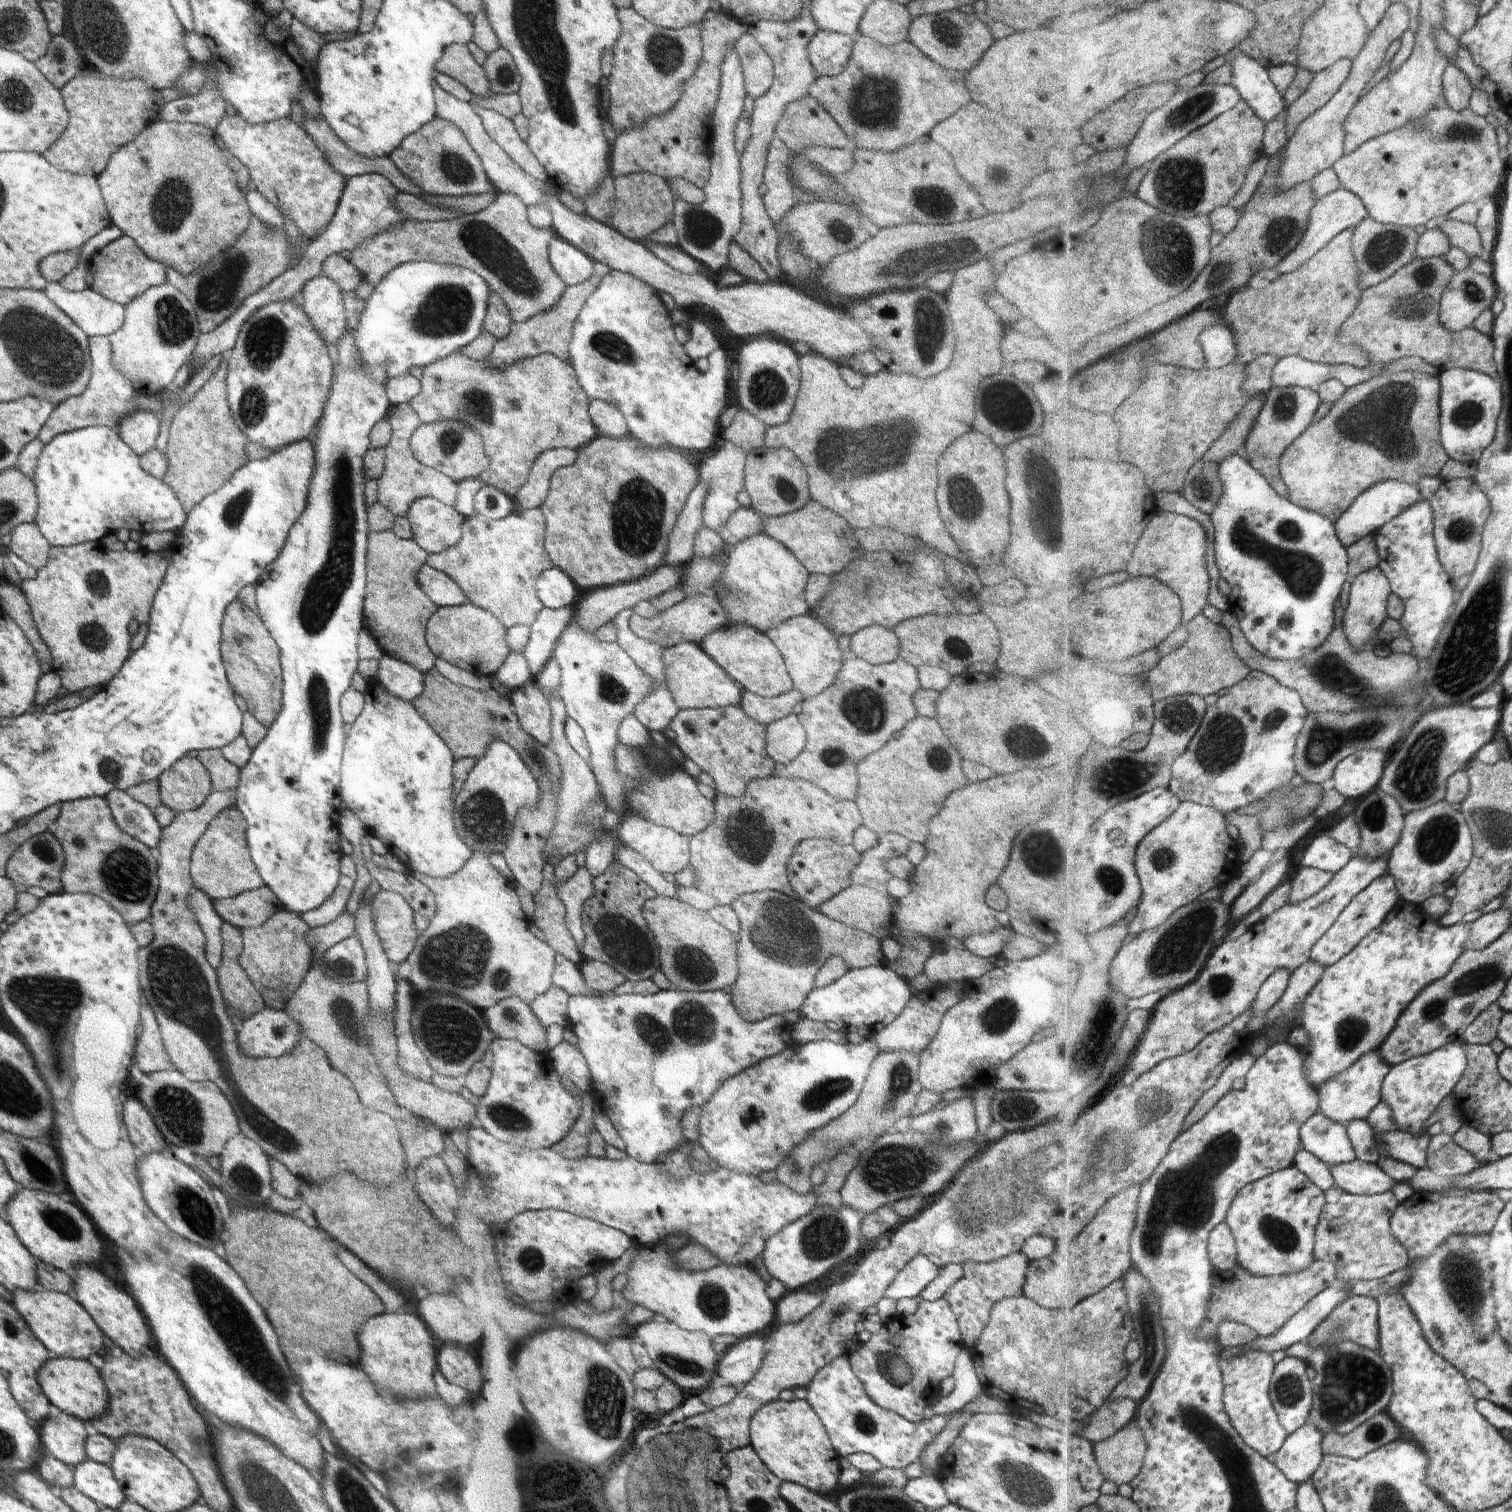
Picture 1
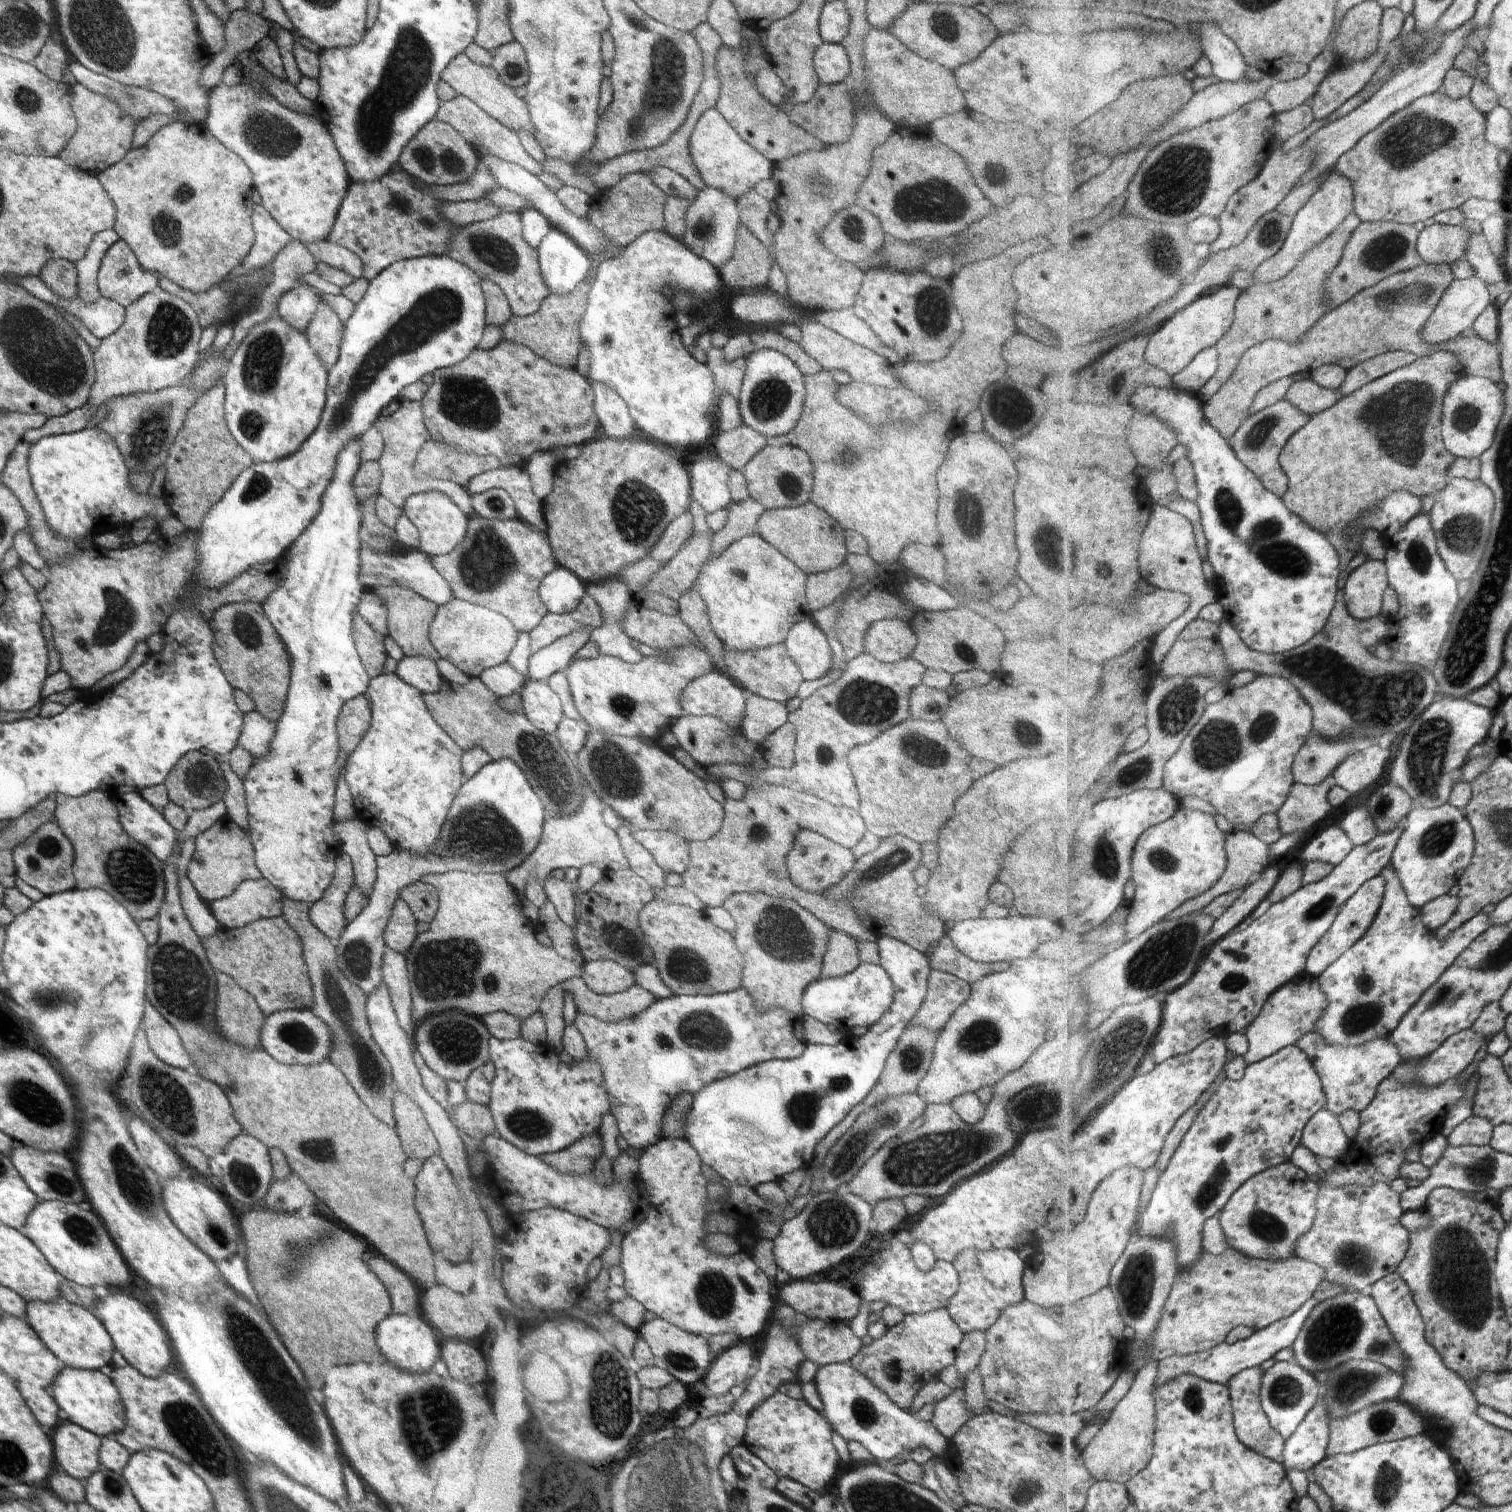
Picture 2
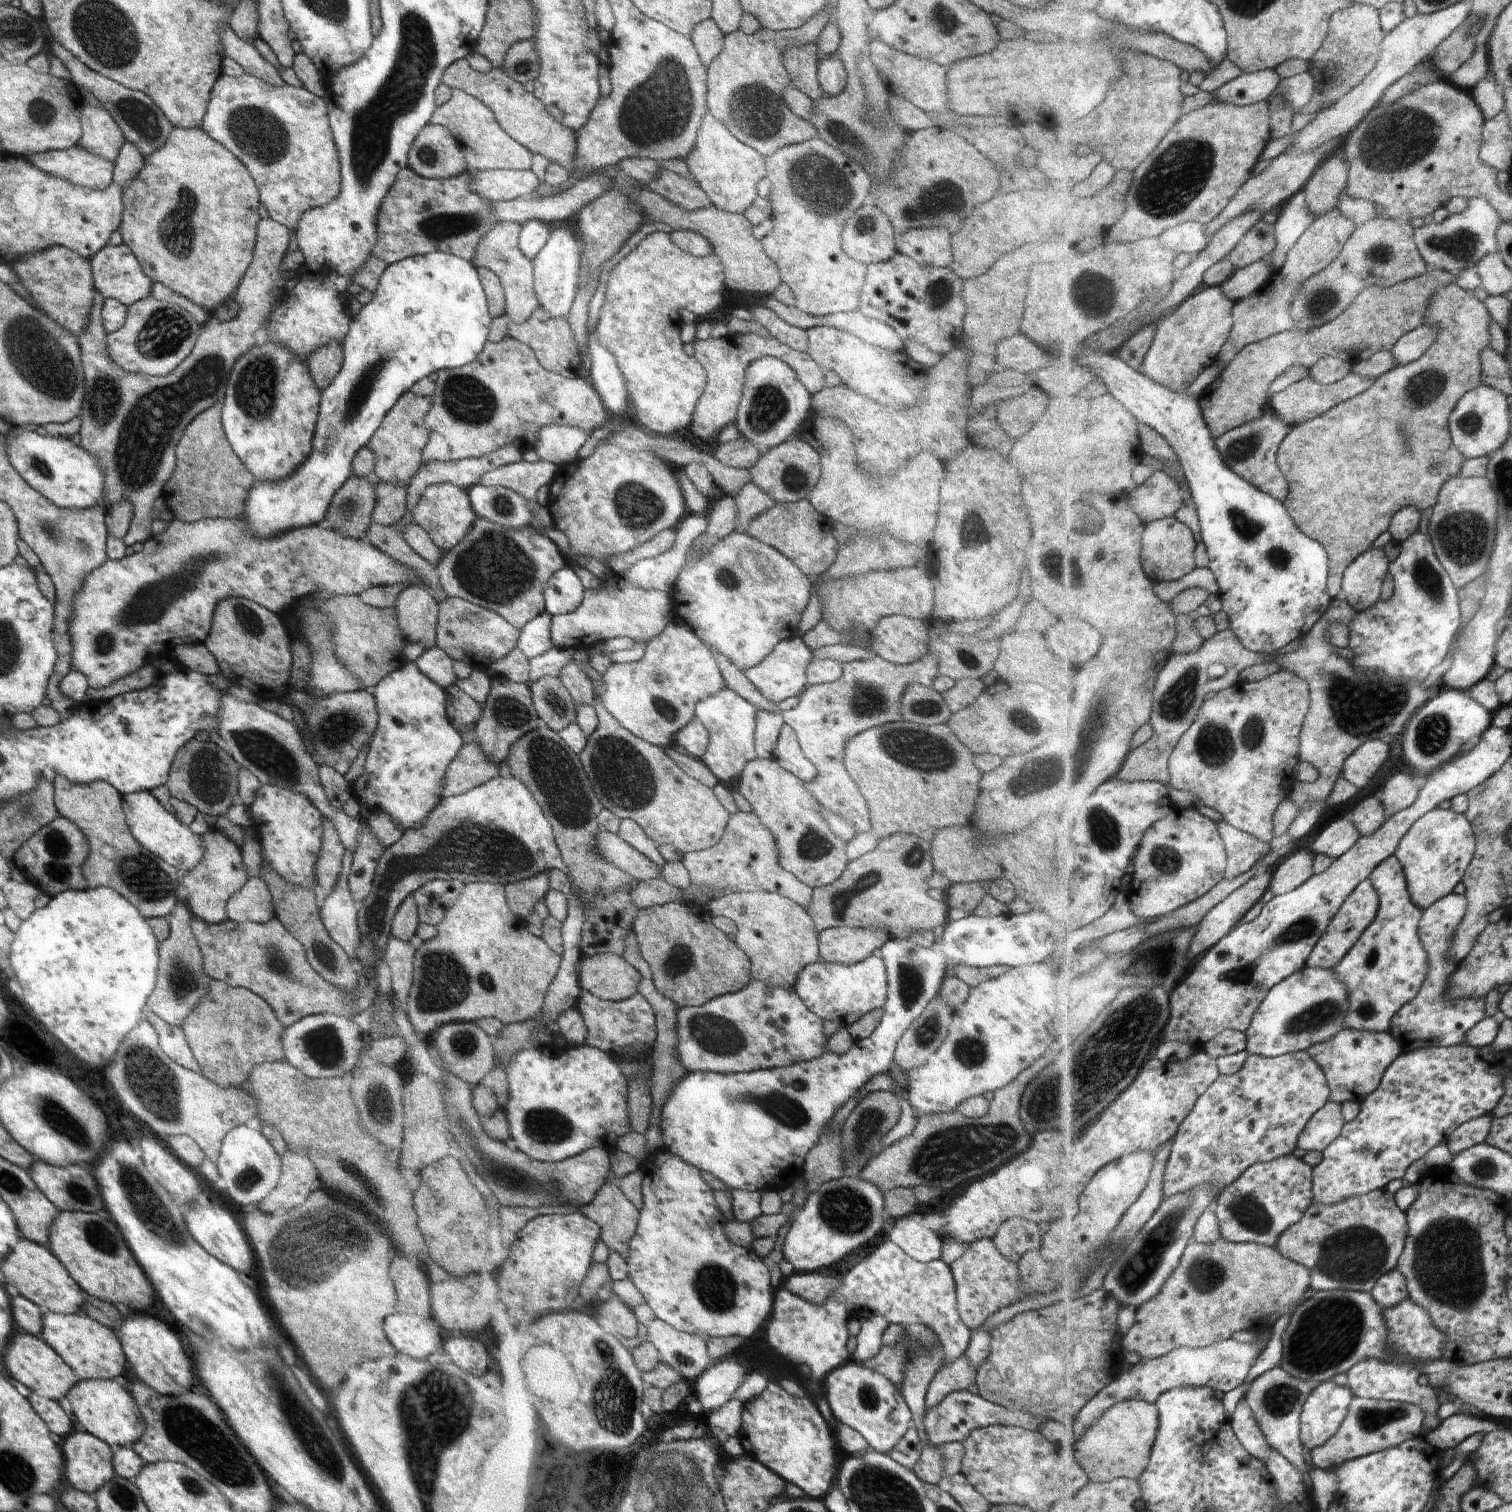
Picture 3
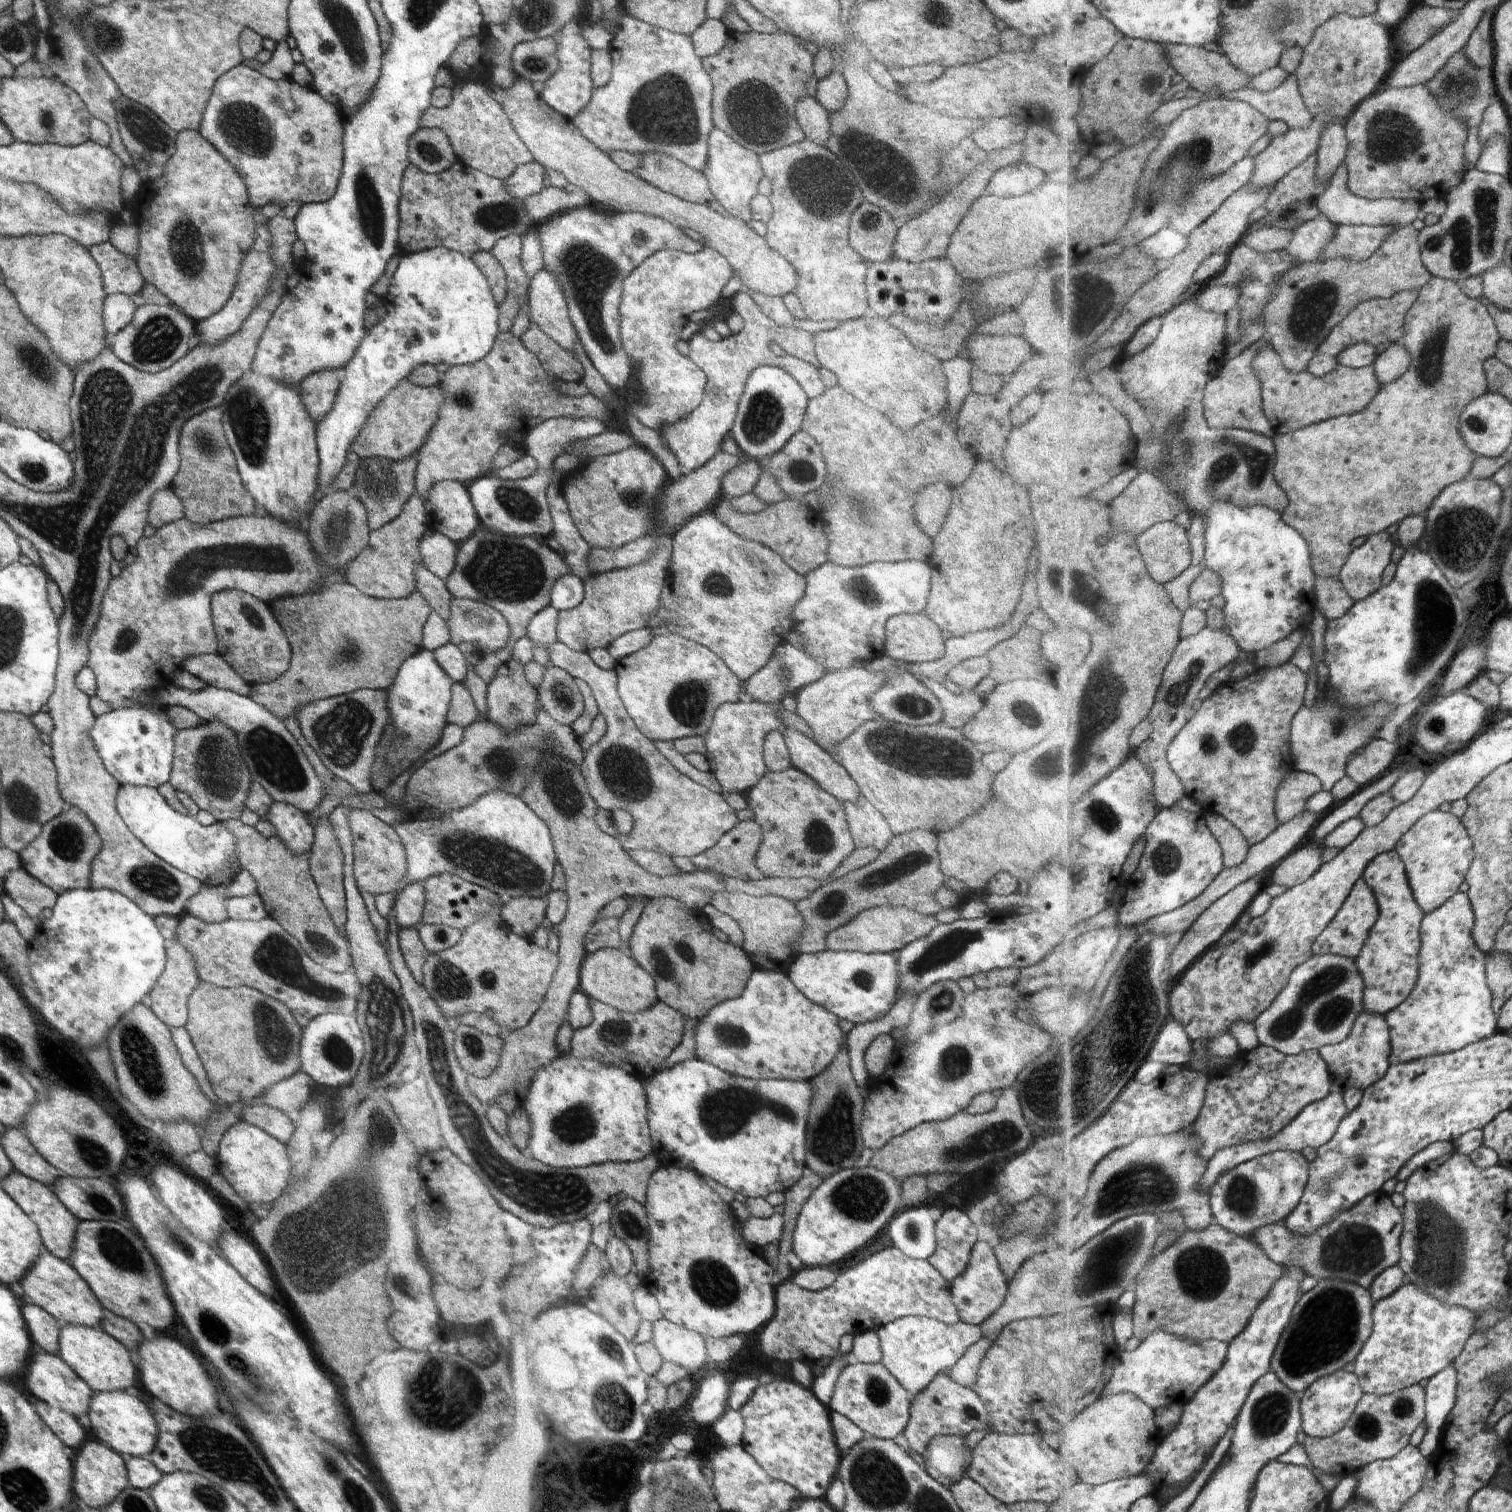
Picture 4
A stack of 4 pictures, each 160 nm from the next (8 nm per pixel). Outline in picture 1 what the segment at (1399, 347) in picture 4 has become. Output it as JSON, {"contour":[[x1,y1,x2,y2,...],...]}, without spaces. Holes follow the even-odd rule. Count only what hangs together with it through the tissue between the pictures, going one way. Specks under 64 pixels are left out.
{"contour":[[1471,266,1459,271,1446,288,1441,300,1441,319,1451,331,1463,331,1475,326,1483,312,1501,297,1493,277,1476,272]]}

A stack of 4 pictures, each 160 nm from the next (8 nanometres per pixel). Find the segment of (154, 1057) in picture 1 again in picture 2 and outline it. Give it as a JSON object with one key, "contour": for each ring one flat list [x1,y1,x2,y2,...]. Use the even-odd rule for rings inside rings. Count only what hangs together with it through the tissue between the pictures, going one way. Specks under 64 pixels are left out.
{"contour":[[150,1002,144,1008,146,1008,144,1032,148,1036,148,1044,152,1052,170,1066,198,1074,199,1070,193,1065,190,1055,186,1054,176,1030,152,1008]]}

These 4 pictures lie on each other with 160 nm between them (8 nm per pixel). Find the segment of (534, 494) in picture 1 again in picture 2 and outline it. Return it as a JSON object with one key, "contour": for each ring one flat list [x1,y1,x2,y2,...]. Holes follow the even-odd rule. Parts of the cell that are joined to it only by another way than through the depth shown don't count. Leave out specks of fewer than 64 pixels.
{"contour":[[549,451,535,452,526,461,526,469,531,478,531,489,540,499,544,500,552,492,555,468,559,462]]}

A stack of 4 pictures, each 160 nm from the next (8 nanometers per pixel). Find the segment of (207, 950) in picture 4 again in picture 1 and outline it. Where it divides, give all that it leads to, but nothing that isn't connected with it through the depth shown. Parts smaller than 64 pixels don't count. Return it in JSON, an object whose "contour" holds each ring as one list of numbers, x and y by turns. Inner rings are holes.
{"contour":[[286,909,276,912,260,926,241,929,243,948,237,961,261,995,265,988,280,991,286,1002,286,995,300,986,311,967,312,950,305,939,308,929,299,914]]}

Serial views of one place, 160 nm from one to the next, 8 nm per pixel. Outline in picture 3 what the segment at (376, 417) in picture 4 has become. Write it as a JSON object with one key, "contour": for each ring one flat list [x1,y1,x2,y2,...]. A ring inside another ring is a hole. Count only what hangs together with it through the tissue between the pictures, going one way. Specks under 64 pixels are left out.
{"contour":[[412,391,393,404,382,424,365,444,375,456,373,478,393,485,406,485,422,464,422,451,429,439,424,417,431,407,431,397,418,396]]}

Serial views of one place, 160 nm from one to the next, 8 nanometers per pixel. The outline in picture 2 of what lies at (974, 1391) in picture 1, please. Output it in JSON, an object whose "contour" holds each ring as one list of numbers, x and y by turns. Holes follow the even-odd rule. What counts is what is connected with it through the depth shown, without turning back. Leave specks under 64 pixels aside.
{"contour":[[955,1388,947,1397,938,1401,930,1422,936,1430,950,1440,972,1417,983,1415,971,1411,966,1404,964,1388]]}

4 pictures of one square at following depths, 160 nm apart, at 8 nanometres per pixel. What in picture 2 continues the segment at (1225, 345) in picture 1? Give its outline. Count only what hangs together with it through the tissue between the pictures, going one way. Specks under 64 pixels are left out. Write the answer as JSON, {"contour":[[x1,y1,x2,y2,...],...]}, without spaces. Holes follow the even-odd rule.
{"contour":[[1217,346,1202,351,1186,370,1173,377,1175,387,1192,393,1201,392,1219,371,1219,358]]}

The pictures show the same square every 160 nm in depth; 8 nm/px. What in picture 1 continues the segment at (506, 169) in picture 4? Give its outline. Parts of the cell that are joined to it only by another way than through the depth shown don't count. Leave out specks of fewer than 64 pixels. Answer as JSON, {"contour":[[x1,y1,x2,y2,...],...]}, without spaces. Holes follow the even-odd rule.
{"contour":[[474,100,468,102,483,122,486,132,494,142,498,143,503,151,516,161,530,176,536,180,548,181,545,168,540,161,532,154,529,146,520,139,512,120,507,119,492,109,480,107]]}

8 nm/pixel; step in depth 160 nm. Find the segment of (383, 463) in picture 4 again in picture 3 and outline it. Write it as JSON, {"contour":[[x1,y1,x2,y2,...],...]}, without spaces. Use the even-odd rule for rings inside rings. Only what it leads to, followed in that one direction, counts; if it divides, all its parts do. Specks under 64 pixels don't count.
{"contour":[[376,480,373,488,376,504,371,514,372,522,394,526,407,511,407,486]]}

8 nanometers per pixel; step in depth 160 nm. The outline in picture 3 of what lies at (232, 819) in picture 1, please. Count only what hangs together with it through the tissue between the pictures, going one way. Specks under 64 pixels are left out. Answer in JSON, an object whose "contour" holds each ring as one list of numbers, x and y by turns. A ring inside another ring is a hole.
{"contour":[[210,828,201,837,205,849,204,860,195,869,183,874,181,883,188,890,185,905,194,917,209,923,223,923,229,920,225,912,227,900,237,893,247,881,241,848,220,831]]}

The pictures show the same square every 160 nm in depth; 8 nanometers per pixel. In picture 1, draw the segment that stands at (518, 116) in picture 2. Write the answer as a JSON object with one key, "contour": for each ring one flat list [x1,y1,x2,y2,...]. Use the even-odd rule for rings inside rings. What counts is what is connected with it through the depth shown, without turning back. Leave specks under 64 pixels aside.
{"contour":[[467,45,446,47,442,58,435,64,435,70,463,84,472,93,475,102,495,95,487,72,474,60]]}

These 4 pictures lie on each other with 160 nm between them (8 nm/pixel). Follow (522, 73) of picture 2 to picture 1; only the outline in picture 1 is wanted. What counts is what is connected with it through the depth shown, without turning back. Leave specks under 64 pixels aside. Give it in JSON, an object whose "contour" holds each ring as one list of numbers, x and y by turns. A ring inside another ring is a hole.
{"contour":[[500,47,487,53,486,62,482,66,495,94,519,92,522,77,513,56,506,49]]}

